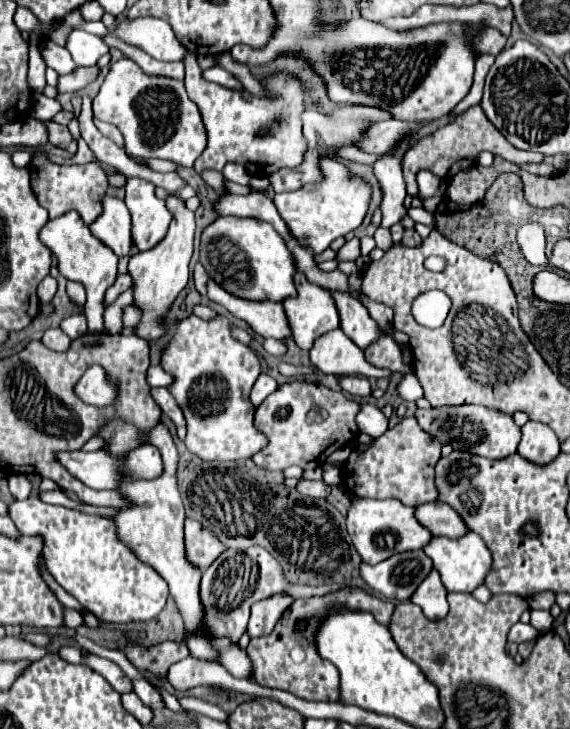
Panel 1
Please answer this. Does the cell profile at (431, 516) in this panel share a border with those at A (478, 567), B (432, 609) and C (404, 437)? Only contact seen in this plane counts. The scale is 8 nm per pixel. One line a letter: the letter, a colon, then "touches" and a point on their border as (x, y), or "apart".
A: touches (450, 537)
B: apart
C: touches (427, 502)

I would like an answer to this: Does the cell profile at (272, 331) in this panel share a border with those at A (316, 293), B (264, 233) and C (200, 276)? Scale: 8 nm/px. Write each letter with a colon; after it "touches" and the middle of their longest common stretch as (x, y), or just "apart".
A: touches (286, 319)
B: touches (241, 298)
C: touches (206, 286)

